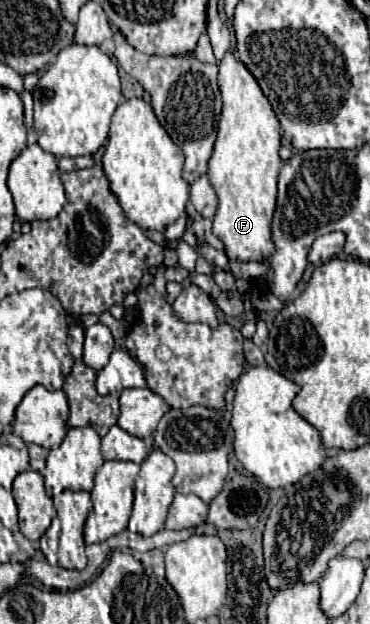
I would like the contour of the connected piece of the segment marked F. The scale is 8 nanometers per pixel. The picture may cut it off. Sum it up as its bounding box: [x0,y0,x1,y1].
[207,51,283,263]

